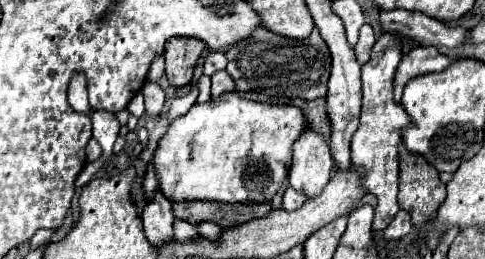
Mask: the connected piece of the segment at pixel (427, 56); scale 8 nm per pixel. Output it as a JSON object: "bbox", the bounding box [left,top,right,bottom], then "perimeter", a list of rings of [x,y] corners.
{"bbox":[395,46,455,102],"perimeter":[[[435,46],[413,48],[409,54],[403,56],[403,60],[397,68],[397,74],[395,74],[395,100],[397,102],[401,100],[403,88],[411,78],[421,76],[421,74],[429,74],[429,72],[441,72],[451,62],[455,62],[455,60],[441,54],[441,52],[437,52]]]}

